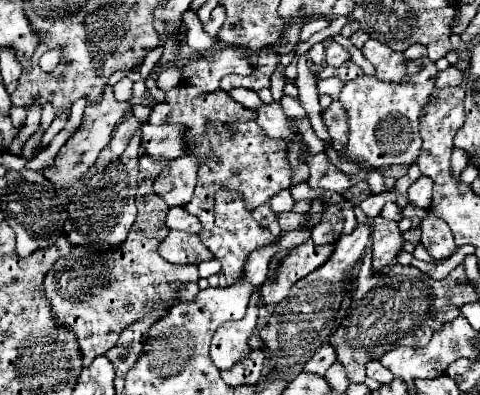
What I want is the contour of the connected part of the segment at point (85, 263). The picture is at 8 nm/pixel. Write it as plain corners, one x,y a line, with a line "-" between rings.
140,156
140,186
136,194
138,216
130,228
128,240
120,248
106,254
92,254
98,262
90,262
90,258
86,260
84,248
72,248
72,254
60,258
44,280
44,292
52,302
56,320
74,330
78,336
84,366
90,366
96,356
114,348
120,332
136,320
142,320
154,308
162,306
160,316
166,316
168,310
178,304
178,288
188,282
198,282
196,265
170,264
156,250
158,242
166,238
164,220
168,206
152,192
152,186
166,164
168,162
154,162
148,156

